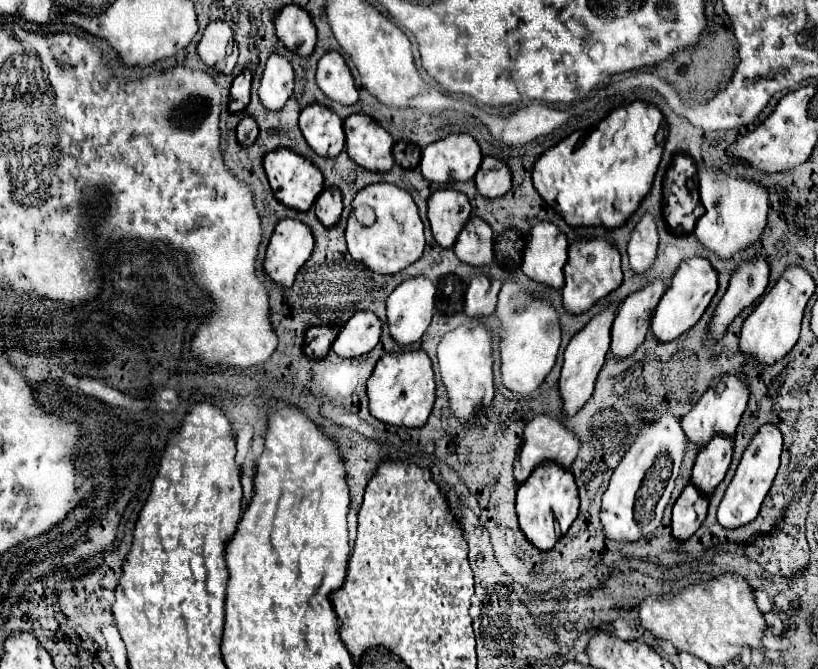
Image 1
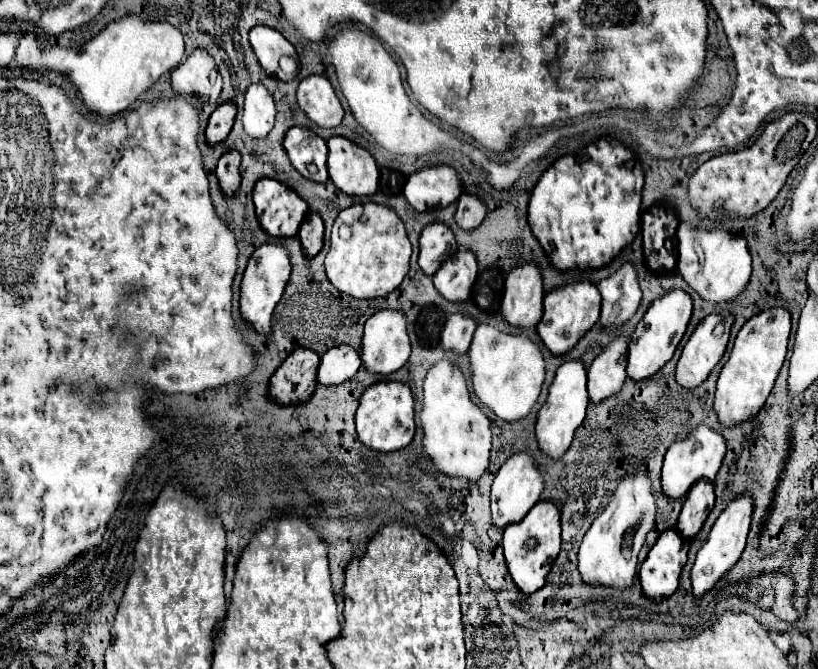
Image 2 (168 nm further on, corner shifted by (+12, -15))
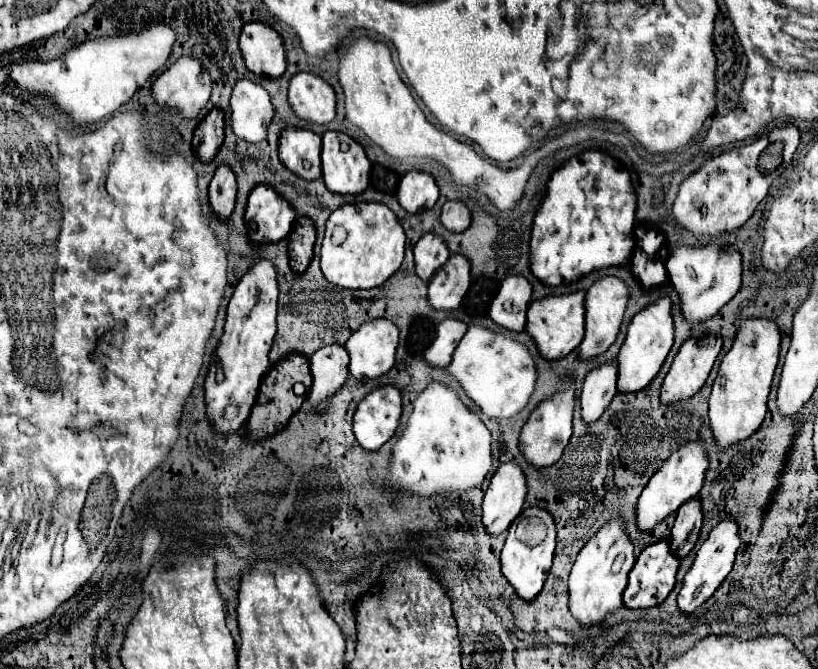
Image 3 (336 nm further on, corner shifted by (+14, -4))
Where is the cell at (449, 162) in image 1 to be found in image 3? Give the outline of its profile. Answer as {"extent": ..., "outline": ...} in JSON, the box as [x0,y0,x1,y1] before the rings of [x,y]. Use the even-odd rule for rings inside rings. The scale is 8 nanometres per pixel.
{"extent":[397,170,439,212],"outline":[[[411,170],[403,176],[397,198],[407,212],[423,212],[425,208],[433,208],[439,200],[439,186],[431,174]]]}

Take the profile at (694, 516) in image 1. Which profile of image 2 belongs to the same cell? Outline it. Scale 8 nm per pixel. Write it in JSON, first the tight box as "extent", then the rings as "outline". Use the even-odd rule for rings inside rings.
{"extent":[639,529,689,603],"outline":[[[673,529],[659,535],[639,569],[641,593],[645,597],[661,603],[677,591],[679,575],[687,561],[687,549],[689,541]]]}

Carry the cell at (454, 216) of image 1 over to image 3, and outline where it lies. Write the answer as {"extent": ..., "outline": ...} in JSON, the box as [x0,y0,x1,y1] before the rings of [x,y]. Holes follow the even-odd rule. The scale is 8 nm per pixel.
{"extent":[415,232,451,280],"outline":[[[427,232],[421,236],[421,240],[415,244],[415,268],[417,274],[423,280],[429,280],[433,276],[433,272],[437,268],[441,268],[441,264],[445,264],[445,260],[451,256],[445,240],[441,240],[441,236]]]}

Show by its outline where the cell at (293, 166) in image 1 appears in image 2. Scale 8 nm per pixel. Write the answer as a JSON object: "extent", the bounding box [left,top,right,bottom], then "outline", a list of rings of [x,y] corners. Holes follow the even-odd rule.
{"extent":[253,179,307,237],"outline":[[[261,179],[253,189],[253,203],[259,225],[271,237],[293,237],[307,213],[307,203],[287,185]]]}

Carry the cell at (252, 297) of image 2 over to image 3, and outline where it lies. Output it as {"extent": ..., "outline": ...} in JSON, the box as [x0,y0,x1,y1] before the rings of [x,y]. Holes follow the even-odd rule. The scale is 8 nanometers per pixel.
{"extent":[205,258,277,432],"outline":[[[259,258],[247,274],[239,280],[235,294],[227,306],[227,322],[225,334],[221,336],[219,348],[215,352],[215,364],[211,364],[207,382],[205,382],[205,400],[207,400],[207,416],[217,432],[233,432],[243,426],[251,414],[251,408],[257,398],[257,388],[263,376],[269,370],[269,350],[277,332],[275,312],[277,312],[277,270],[269,258]],[[217,370],[223,372],[223,380],[217,380]],[[227,406],[235,406],[239,412],[235,418],[227,420],[223,416]]]}

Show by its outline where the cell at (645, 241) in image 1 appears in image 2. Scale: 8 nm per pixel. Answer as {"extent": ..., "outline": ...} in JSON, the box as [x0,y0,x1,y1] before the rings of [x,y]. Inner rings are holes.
{"extent":[597,263,641,329],"outline":[[[625,263],[615,275],[597,283],[599,293],[603,295],[599,323],[605,329],[615,329],[625,325],[639,307],[641,289],[637,281],[637,269],[631,263]]]}

